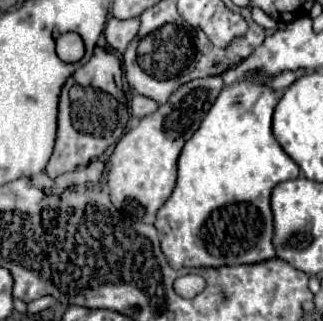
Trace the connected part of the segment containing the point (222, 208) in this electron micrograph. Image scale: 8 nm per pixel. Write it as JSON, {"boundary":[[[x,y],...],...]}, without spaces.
{"boundary":[[[255,79],[225,87],[211,111],[201,121],[199,129],[185,143],[179,155],[177,185],[171,197],[157,211],[155,229],[159,233],[161,249],[171,267],[221,267],[221,265],[243,265],[255,261],[267,261],[275,257],[273,249],[273,213],[269,205],[271,191],[277,183],[297,179],[299,167],[273,137],[271,117],[279,101],[279,93]]]}

